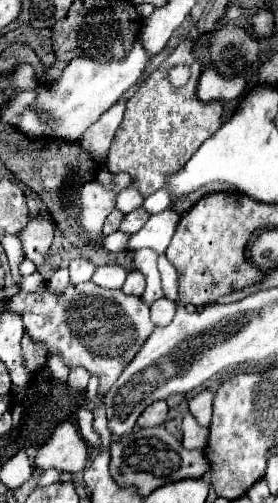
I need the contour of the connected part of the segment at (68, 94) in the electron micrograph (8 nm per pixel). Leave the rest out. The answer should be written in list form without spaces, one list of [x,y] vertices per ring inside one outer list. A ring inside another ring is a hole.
[[[140,40],[134,42],[132,50],[120,62],[94,62],[88,58],[76,58],[64,70],[62,78],[54,84],[40,84],[38,92],[38,106],[42,112],[50,114],[50,120],[44,122],[36,114],[36,110],[26,110],[18,122],[18,130],[30,138],[38,136],[54,136],[62,140],[78,140],[114,102],[118,102],[144,74],[148,68],[150,58],[144,52]]]

